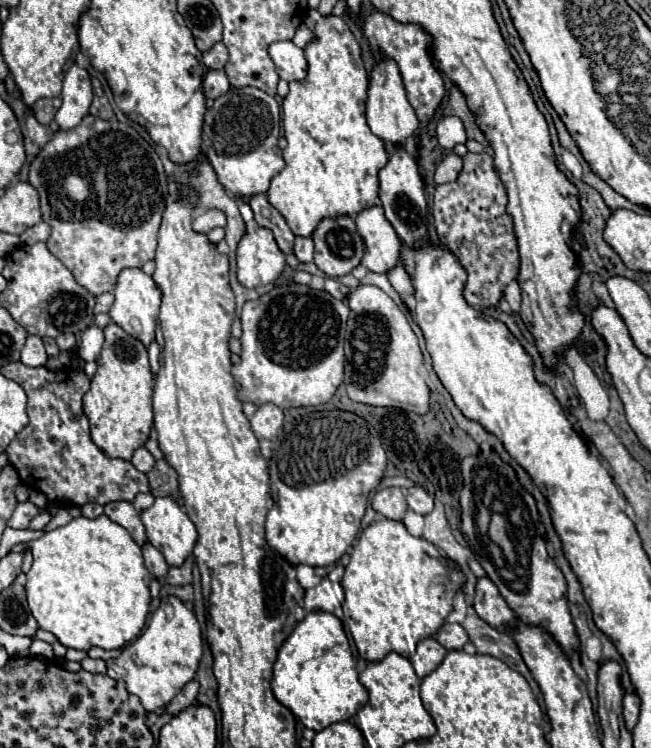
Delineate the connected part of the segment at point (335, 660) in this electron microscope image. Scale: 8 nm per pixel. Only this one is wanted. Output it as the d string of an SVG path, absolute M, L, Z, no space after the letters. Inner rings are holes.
M310 612L296 624L278 650L272 670L272 692L302 724L314 732L342 720L350 720L366 702L368 690L358 682L354 656L342 622L330 612Z

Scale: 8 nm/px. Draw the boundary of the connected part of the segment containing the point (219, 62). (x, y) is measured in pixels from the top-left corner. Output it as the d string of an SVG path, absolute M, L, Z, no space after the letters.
M216 42L210 50L204 52L202 62L204 62L210 70L222 70L222 68L226 66L226 62L228 62L228 50L226 50L226 46L224 46L222 42Z

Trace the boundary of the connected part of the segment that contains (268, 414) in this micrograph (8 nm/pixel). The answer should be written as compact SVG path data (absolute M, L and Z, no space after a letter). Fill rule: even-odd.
M262 404L256 408L254 416L250 418L250 424L252 424L252 430L256 434L258 440L262 438L268 438L268 440L274 440L278 430L282 428L282 422L284 422L284 412L282 408L274 406L274 404Z

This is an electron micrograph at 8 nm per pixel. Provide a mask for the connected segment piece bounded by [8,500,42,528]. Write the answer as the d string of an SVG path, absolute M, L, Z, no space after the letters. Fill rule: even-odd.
M30 500L20 502L20 504L16 506L16 510L14 510L8 526L12 526L12 528L28 528L30 520L32 520L36 514L40 514L40 512L42 512L42 510L40 510L38 506L34 506Z

